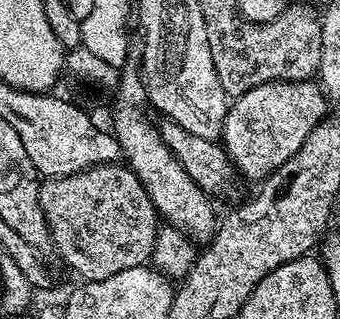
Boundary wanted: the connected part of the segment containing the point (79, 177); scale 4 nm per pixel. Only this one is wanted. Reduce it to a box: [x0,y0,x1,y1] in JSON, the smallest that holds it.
[40,163,158,281]

